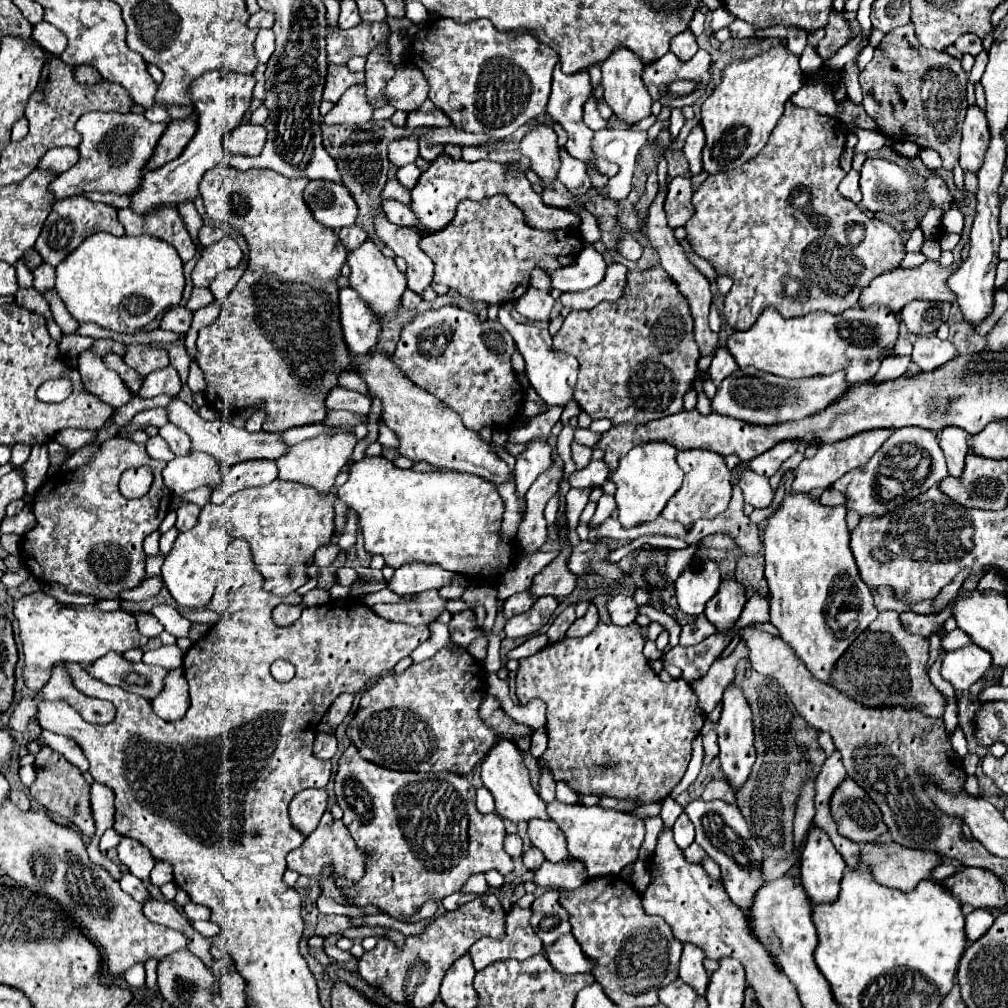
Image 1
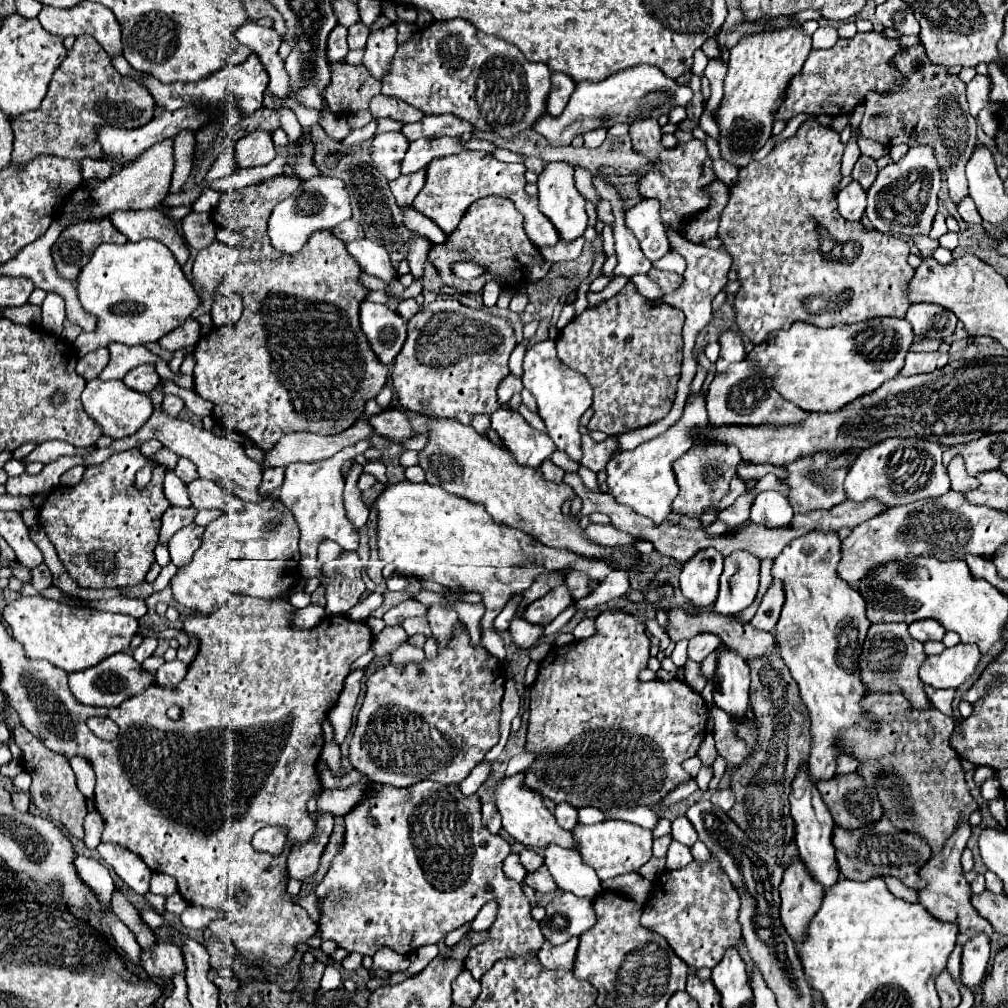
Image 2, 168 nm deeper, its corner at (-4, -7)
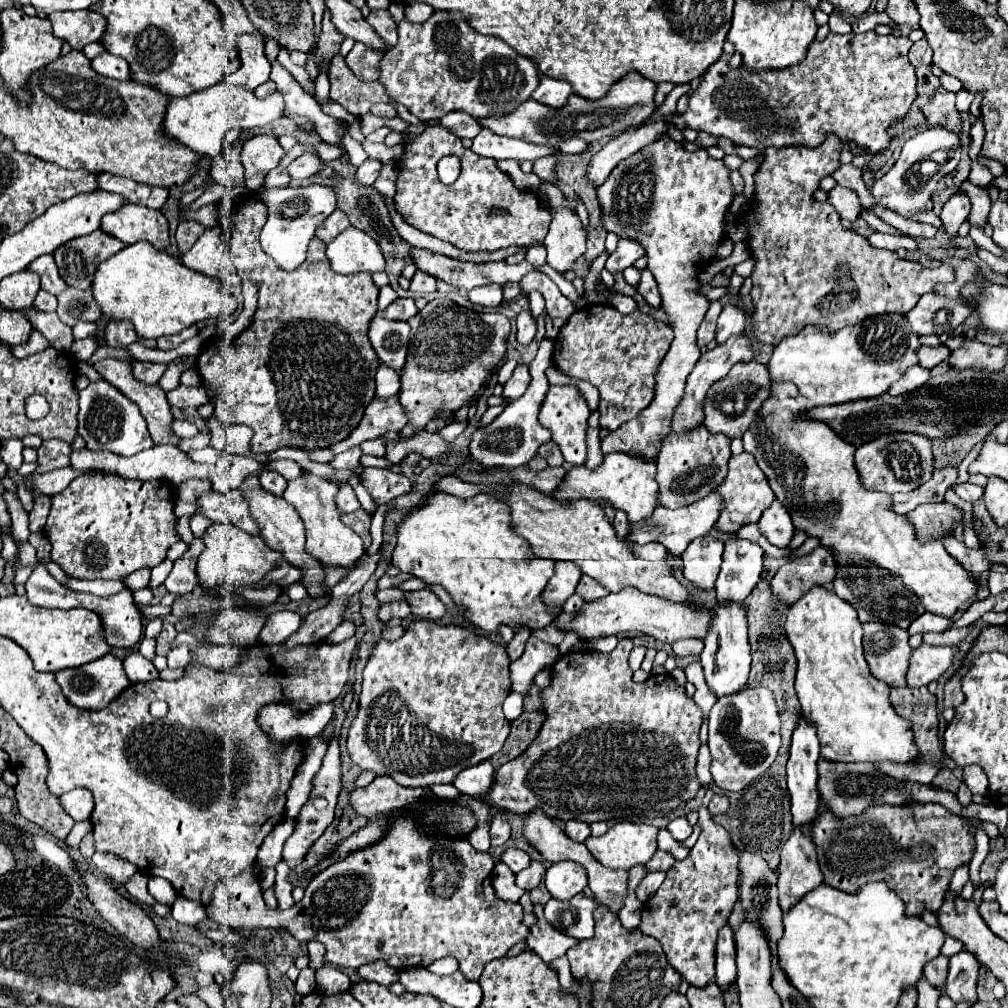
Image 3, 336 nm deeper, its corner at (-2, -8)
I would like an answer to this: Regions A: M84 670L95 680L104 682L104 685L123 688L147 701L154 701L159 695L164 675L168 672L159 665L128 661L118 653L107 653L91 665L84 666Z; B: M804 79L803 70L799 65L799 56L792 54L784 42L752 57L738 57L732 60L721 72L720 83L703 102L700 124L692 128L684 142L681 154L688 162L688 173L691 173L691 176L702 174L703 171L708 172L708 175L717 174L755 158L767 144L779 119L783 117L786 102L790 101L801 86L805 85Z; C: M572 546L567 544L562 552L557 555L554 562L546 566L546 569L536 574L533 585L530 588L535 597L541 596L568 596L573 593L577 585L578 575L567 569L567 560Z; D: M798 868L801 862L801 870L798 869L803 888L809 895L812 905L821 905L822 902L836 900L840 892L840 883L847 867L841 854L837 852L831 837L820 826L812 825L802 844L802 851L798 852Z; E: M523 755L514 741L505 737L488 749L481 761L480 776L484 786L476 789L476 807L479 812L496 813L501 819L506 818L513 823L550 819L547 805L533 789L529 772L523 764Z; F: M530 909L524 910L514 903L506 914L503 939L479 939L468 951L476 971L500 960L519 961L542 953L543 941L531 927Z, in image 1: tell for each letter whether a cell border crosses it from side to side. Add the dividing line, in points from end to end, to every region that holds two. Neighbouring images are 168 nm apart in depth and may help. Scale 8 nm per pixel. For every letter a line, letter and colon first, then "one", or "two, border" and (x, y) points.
A: one
B: two, border (700, 124), (705, 136), (705, 143), (701, 150), (701, 161), (704, 170)
C: one
D: one
E: two, border (484, 786), (491, 794), (496, 812)
F: one

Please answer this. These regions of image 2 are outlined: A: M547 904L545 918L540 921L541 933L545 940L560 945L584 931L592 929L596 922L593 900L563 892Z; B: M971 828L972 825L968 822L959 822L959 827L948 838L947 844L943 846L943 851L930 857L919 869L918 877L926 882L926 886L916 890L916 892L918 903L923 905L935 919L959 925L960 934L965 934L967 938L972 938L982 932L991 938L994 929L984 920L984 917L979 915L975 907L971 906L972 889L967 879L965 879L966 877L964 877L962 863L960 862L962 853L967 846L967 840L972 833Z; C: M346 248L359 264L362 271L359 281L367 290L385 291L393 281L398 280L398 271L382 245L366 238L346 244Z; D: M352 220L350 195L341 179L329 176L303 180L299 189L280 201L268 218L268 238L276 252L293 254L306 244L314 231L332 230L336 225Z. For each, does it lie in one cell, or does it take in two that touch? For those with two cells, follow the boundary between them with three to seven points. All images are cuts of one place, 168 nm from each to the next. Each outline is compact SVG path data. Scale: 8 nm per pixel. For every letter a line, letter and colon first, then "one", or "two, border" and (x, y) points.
A: one
B: one
C: two, border (362, 273), (374, 274), (386, 287)
D: one

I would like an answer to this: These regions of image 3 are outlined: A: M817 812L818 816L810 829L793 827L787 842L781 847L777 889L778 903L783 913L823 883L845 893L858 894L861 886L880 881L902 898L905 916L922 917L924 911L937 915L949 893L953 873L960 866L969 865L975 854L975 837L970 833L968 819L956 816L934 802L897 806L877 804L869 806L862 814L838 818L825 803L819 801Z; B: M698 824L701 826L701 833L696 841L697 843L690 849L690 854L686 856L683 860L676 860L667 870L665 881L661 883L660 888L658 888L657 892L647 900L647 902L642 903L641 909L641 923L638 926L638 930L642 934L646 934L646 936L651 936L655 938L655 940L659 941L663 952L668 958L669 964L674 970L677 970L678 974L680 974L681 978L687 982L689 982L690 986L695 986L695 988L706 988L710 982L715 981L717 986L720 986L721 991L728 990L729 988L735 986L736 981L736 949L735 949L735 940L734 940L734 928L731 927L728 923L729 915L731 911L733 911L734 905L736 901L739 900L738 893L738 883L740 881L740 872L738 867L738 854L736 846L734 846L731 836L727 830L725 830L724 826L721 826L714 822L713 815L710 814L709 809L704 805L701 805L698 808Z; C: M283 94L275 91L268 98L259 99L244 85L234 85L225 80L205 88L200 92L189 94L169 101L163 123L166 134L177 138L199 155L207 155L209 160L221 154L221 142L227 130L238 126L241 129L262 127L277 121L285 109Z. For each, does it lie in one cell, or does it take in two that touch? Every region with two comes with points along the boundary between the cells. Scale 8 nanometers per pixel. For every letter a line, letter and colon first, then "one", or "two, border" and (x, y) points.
A: two, border (810, 829), (809, 832), (815, 847), (823, 882)
B: two, border (728, 923), (716, 935), (715, 980)
C: one

